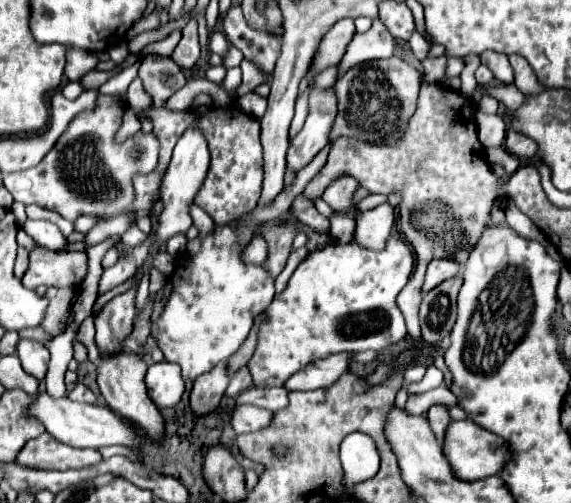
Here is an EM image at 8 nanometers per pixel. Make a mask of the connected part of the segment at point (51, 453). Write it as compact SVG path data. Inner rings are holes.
M48 432L30 440L26 448L18 454L18 464L38 468L38 470L70 470L70 468L88 468L102 462L98 450L90 448L72 448L54 440Z

